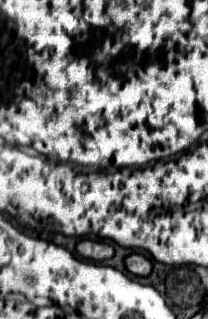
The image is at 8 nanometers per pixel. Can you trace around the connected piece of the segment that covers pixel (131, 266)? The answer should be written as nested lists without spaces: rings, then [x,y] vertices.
[[[132,253],[132,255],[128,255],[128,257],[124,259],[124,263],[126,263],[126,269],[128,269],[132,275],[146,277],[146,275],[150,275],[150,271],[152,271],[152,263],[150,263],[150,259],[146,259],[146,257],[140,255],[140,253]]]

